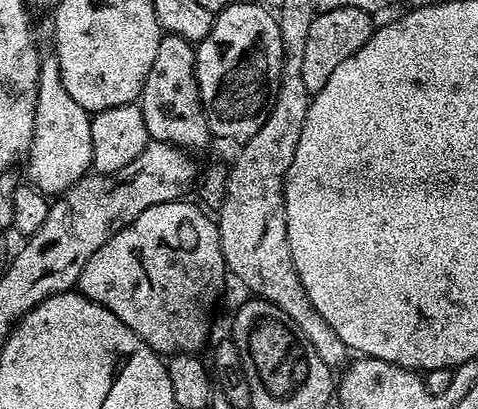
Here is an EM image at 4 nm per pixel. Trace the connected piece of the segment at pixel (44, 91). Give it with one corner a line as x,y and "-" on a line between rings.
52,63
52,67
40,66
34,133
24,161
27,182
44,194
60,195
77,180
83,179
92,166
91,118
91,114
70,96
62,84
58,63

